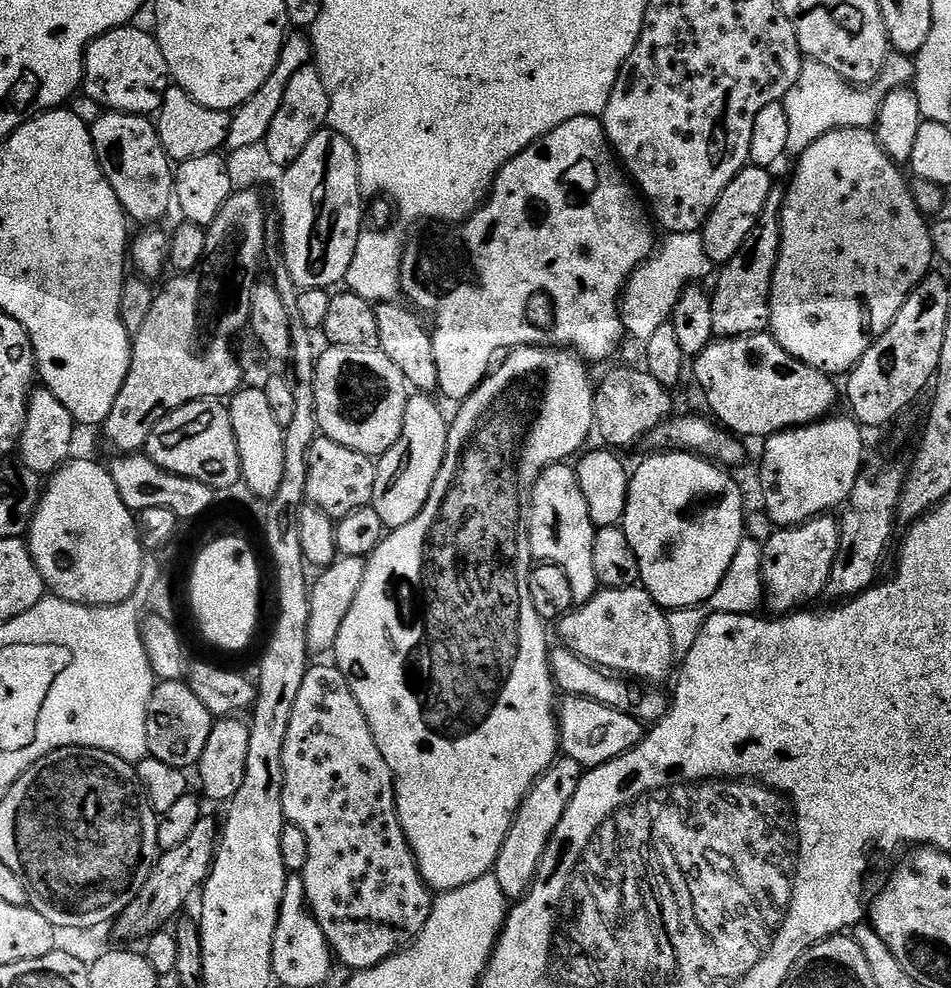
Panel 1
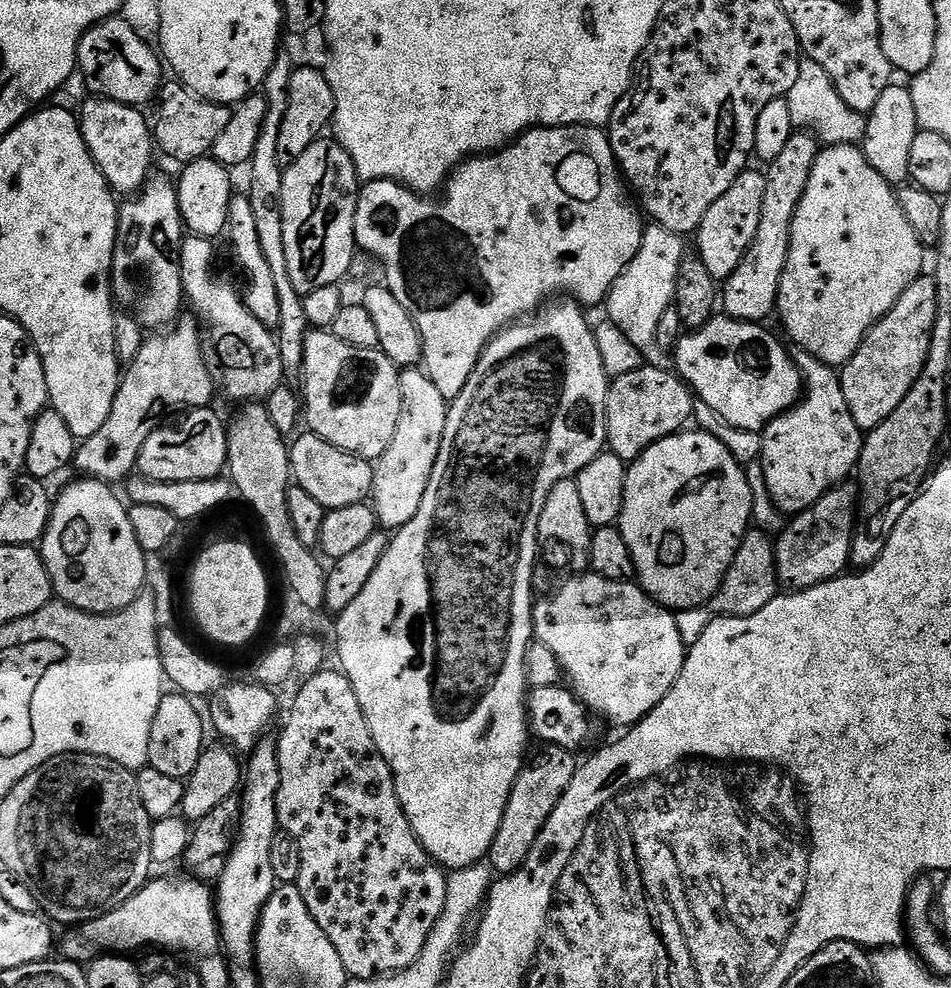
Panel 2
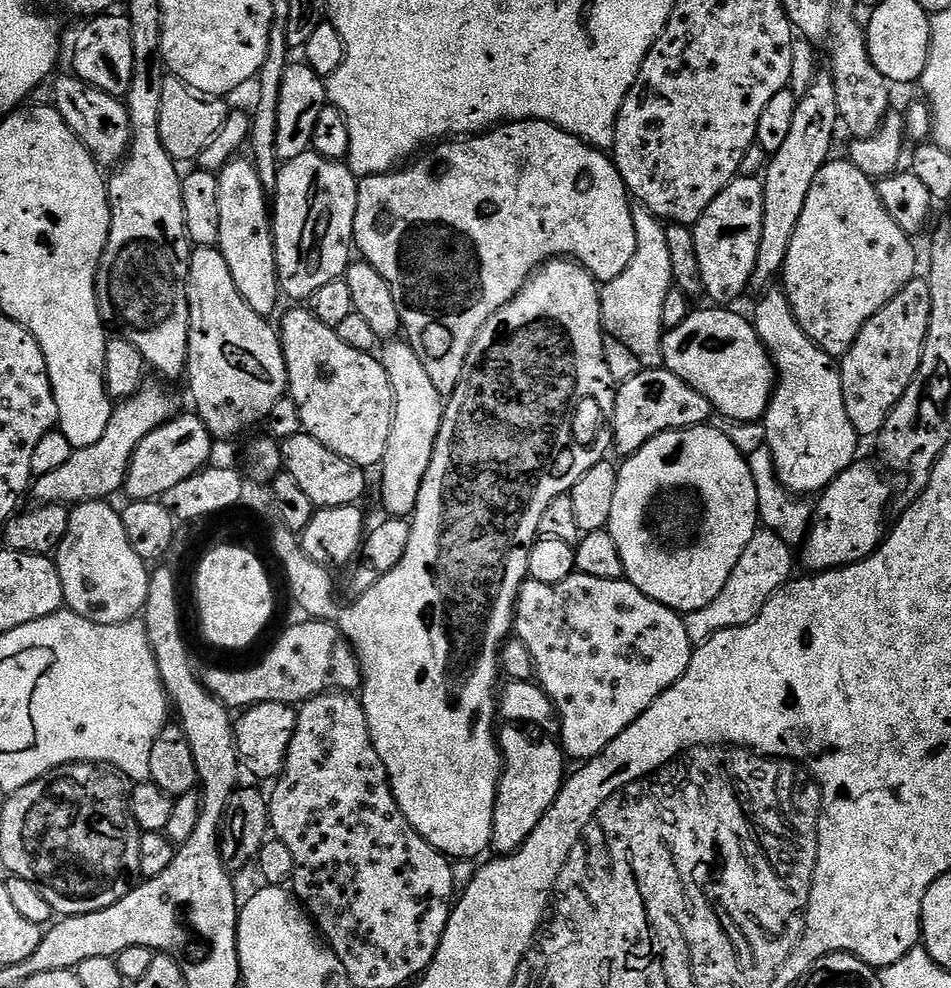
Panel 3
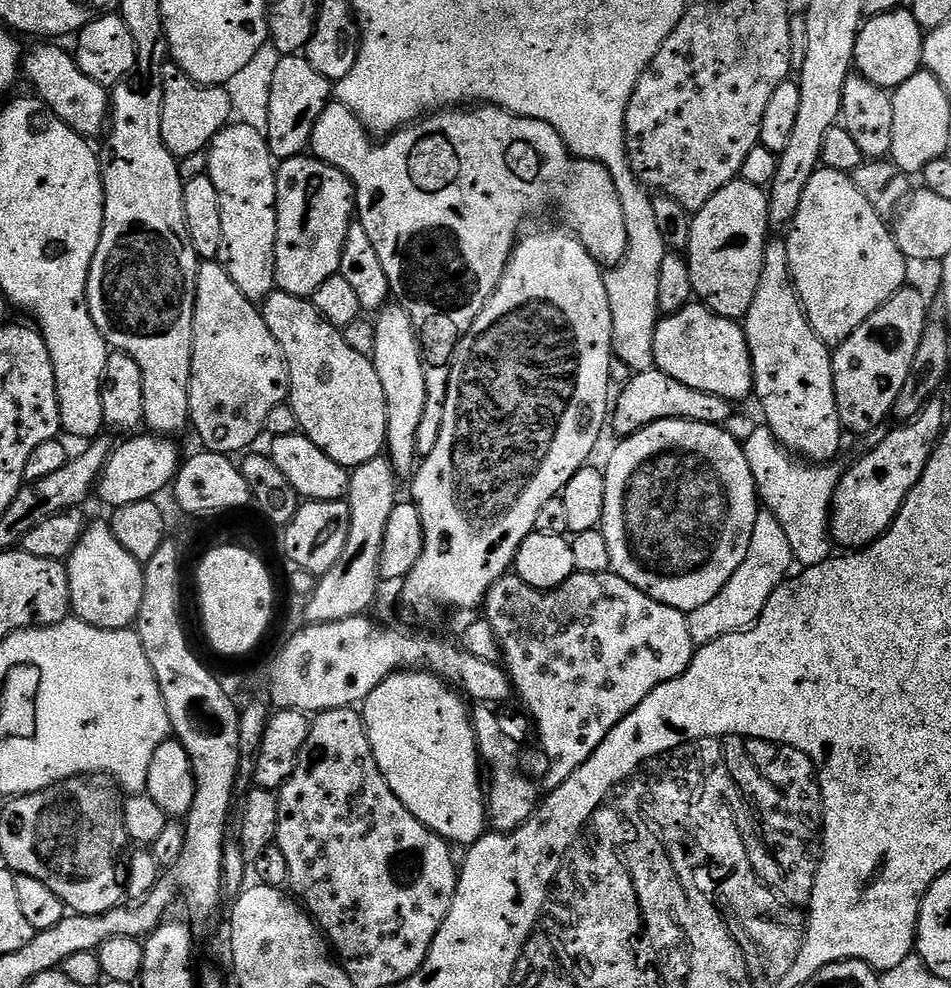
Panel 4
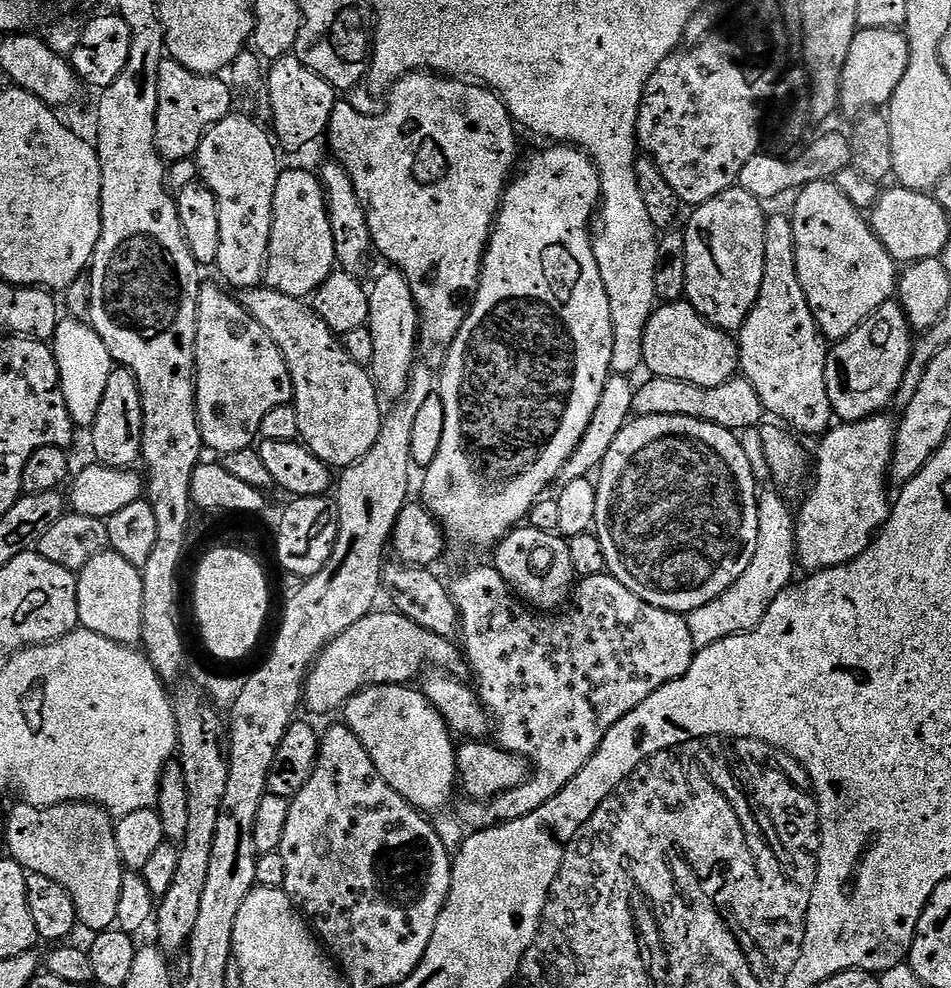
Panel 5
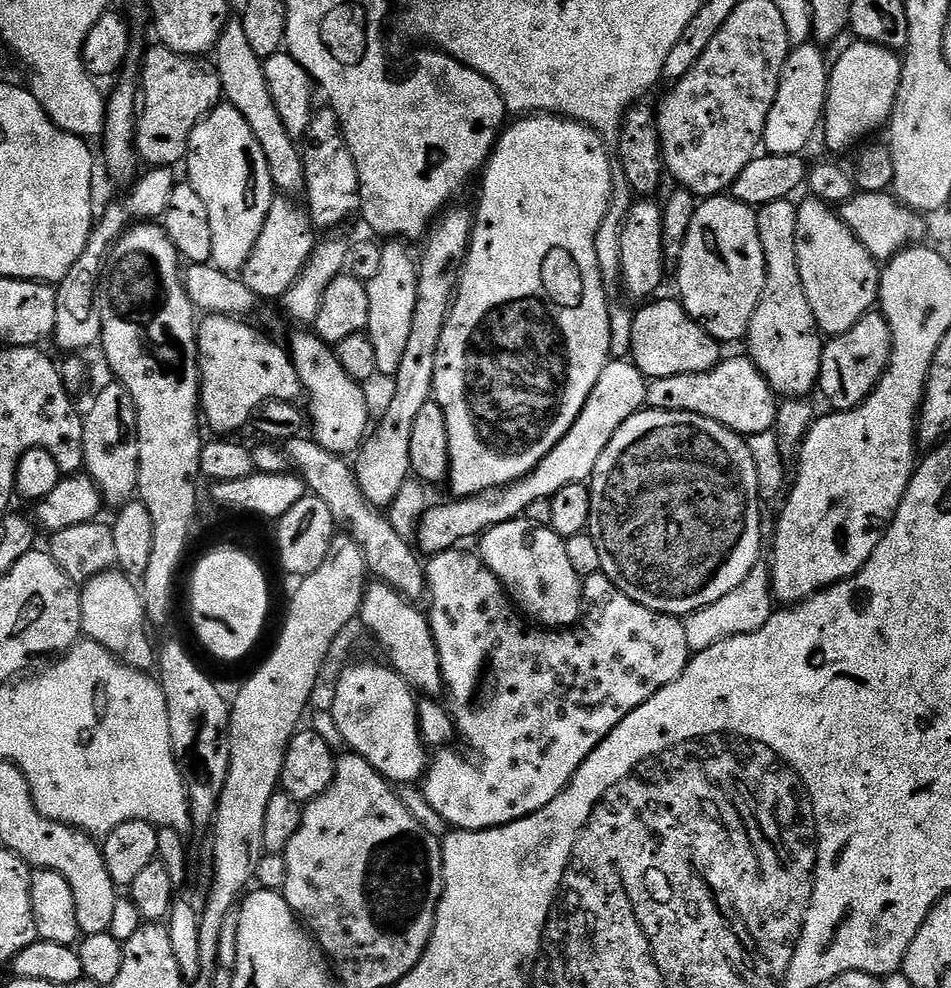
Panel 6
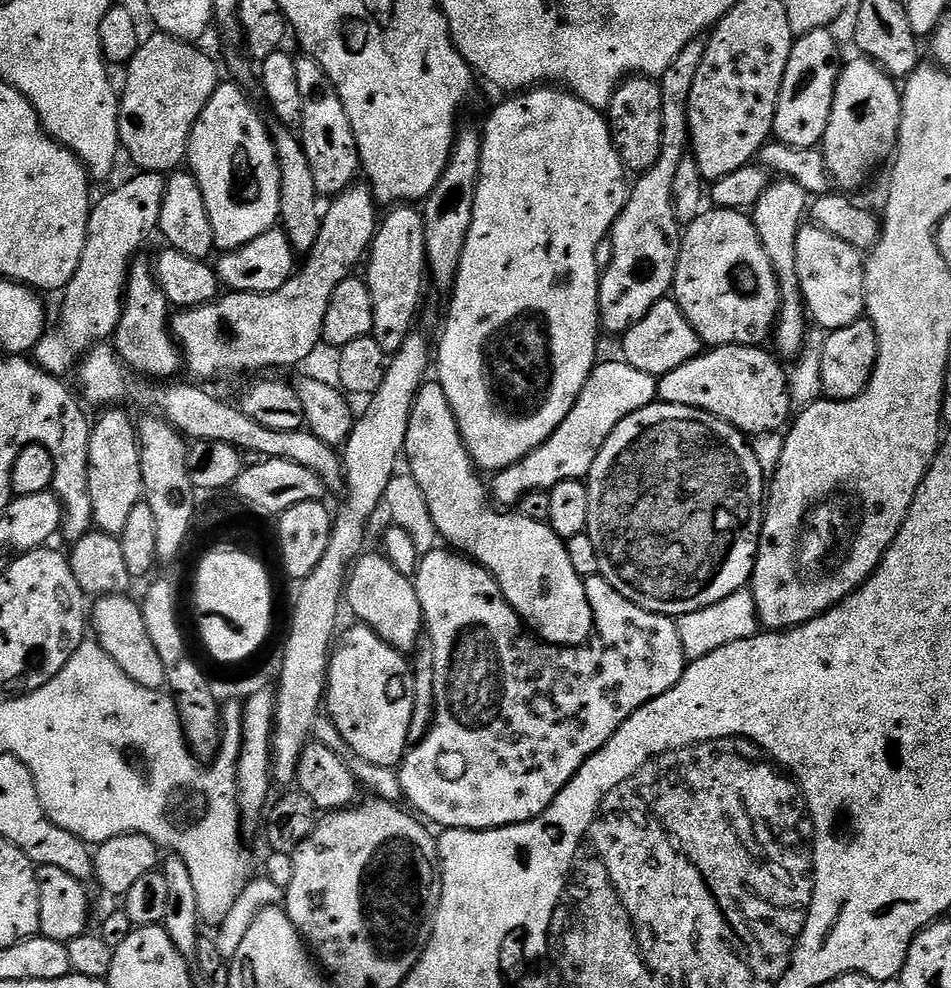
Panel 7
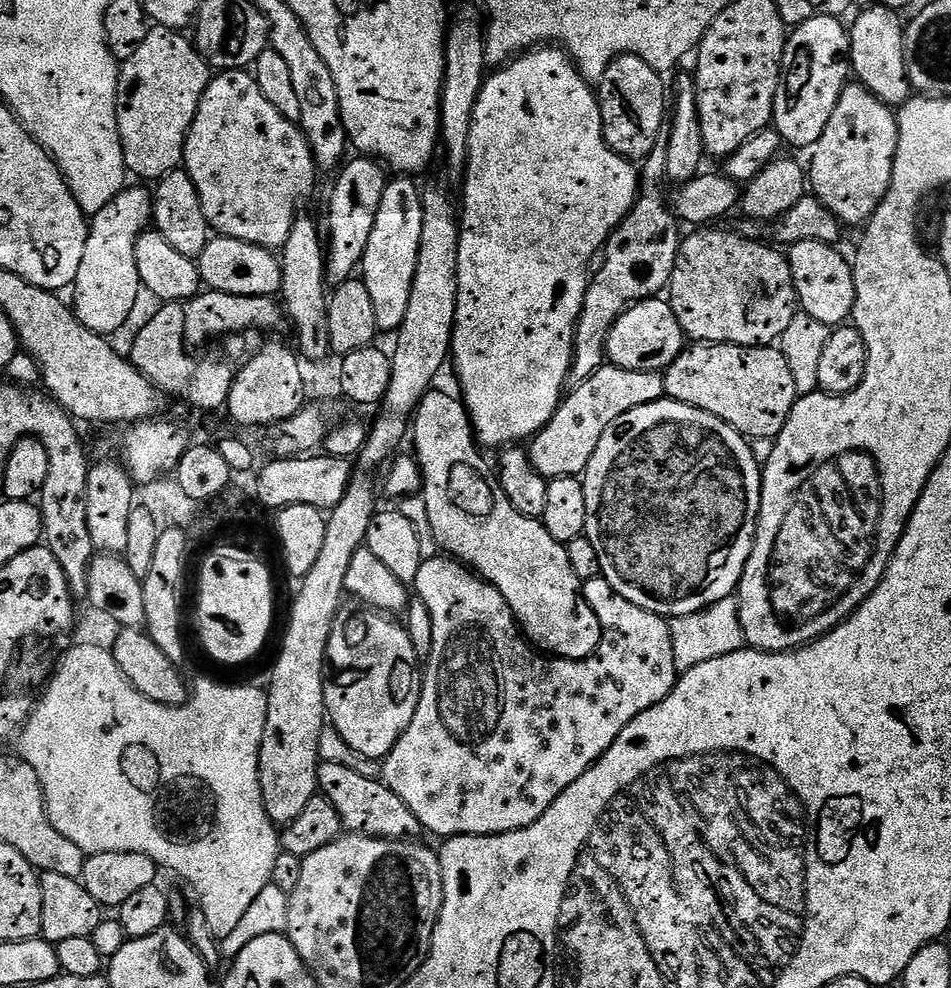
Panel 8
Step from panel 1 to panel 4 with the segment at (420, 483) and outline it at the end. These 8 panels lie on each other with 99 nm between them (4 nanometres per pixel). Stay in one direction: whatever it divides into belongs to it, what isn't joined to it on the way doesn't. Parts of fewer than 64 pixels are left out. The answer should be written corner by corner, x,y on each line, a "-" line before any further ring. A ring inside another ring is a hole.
392,302
380,309
375,317
376,337
372,351
372,365
378,370
382,390
386,390
388,411
388,442
386,455
401,477
413,475
418,464
416,435
418,422
422,422
422,410
426,408
426,374
424,357
420,355
420,343
412,329
406,310

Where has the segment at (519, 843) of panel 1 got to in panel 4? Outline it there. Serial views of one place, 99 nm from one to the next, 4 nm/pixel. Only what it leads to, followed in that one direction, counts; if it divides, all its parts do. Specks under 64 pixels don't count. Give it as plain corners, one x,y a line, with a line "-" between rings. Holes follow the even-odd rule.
476,704
471,709
472,725
476,735
476,748
480,751
480,759
487,767
488,764
492,767
492,785
487,785
486,788
487,823
490,825
492,832
513,832
521,828
536,813
538,807
537,785
521,771
522,745
520,746
519,730
512,724
504,724
500,712
499,707
491,704

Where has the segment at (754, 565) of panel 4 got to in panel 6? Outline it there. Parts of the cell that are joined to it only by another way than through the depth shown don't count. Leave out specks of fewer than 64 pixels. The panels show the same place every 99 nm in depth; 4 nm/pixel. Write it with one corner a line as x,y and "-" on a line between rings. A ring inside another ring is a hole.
761,562
754,566
754,570
750,570
750,574
746,574
746,578
739,586
734,586
734,590
730,590
730,594
725,594
724,597
718,598
718,602
710,602
710,606
683,617
688,651
695,654
702,650
710,650
710,646
726,638
754,634
762,630
766,622
770,622
773,611
772,574
769,565

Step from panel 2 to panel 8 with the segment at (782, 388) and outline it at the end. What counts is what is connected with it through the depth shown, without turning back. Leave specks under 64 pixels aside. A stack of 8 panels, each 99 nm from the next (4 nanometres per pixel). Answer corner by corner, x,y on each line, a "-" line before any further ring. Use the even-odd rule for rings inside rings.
653,298
625,308
608,335
607,359
611,367
631,372
663,373
680,357
686,347
686,337
667,299

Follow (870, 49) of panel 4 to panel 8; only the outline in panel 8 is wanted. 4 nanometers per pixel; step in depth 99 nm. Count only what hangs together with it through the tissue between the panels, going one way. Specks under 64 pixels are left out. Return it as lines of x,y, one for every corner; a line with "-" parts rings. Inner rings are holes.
859,82
845,86
826,130
822,130
822,138
818,138
810,152
811,191
835,214
841,225
864,226
875,214
892,181
899,133
897,113
889,105
883,104

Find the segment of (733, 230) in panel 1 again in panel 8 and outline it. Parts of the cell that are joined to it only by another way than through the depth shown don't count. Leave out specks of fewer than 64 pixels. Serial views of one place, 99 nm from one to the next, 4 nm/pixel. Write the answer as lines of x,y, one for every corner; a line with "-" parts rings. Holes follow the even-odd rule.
704,226
683,237
674,266
666,299
674,310
674,318
682,326
689,341
702,344
737,344
743,348
767,348
775,345
790,326
790,318
798,311
792,267
783,251
767,248
760,240
748,240
732,232
719,232
719,227

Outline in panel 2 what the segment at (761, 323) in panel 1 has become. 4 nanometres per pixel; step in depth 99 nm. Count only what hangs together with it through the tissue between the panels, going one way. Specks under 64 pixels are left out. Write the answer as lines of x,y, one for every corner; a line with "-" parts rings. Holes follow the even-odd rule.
807,130
793,131
790,142
778,158
767,165
766,194
762,197
762,218
758,218
758,234
746,250
738,270
722,284
722,312
731,320
744,320
747,324
767,321
768,315
776,312
778,286
782,282
782,270
786,270
786,258
790,250
790,230
798,202
806,194
806,182
810,182
810,170
822,150
822,145

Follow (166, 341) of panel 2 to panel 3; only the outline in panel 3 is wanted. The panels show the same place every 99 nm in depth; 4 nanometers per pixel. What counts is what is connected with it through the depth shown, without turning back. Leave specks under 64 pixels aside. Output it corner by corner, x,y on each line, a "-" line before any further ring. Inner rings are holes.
146,382
133,396
119,401
113,407
110,422
106,422
106,431
102,433
102,438
98,438
98,442
94,442
94,446
75,449
70,462
58,466
58,470
50,474
35,477
30,496
40,504
61,503
65,506
85,504
91,500
107,501
112,498
108,496
123,489
134,450
142,442
142,438
161,428
180,411
180,400
170,389

